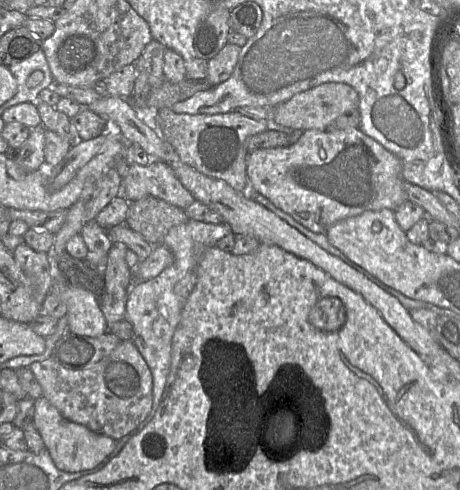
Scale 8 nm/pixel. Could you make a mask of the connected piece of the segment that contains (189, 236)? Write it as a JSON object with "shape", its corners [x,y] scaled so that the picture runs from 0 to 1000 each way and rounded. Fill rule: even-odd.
{"shape":[[[411,447],[393,459],[374,463],[359,480],[350,498],[374,514],[378,524],[376,537],[337,567],[320,573],[293,573],[278,598],[272,651],[287,661],[291,678],[287,698],[296,704],[330,761],[333,827],[328,839],[337,843],[370,757],[374,690],[391,657],[398,627],[426,582],[433,535],[452,506],[470,502],[474,490],[502,476],[504,467],[493,457],[454,457]]]}

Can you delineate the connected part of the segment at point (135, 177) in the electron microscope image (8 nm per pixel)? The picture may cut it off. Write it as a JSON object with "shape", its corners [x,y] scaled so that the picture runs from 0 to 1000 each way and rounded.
{"shape":[[[341,327],[317,339],[280,337],[276,357],[263,367],[263,398],[280,412],[333,400],[398,429],[424,410],[372,339]]]}

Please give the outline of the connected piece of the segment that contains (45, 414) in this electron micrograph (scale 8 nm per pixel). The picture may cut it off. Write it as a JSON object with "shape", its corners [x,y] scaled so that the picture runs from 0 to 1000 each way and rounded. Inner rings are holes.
{"shape":[[[96,810],[72,818],[67,853],[120,951],[137,963],[165,965],[207,955],[226,941],[254,910],[250,896],[207,884],[183,867],[139,853]]]}

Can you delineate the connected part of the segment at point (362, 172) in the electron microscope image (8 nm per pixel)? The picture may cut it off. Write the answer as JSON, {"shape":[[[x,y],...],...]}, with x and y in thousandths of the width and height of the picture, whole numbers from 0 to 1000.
{"shape":[[[778,261],[728,267],[663,265],[652,284],[622,300],[554,306],[539,314],[535,355],[541,382],[578,402],[680,476],[709,476],[735,451],[793,431],[859,429],[880,410],[872,327]]]}

